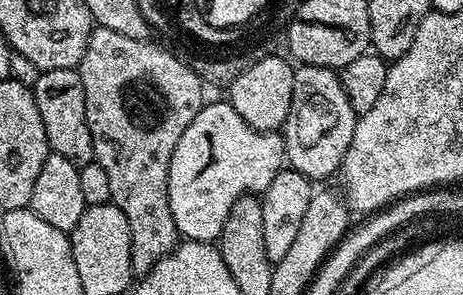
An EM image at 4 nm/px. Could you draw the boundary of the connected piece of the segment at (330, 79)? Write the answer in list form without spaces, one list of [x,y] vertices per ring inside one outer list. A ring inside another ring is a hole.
[[[299,65],[293,79],[293,99],[289,107],[287,123],[281,130],[285,161],[301,175],[319,183],[322,177],[340,172],[345,151],[353,139],[357,114],[345,99],[339,73],[334,69],[316,65]]]

